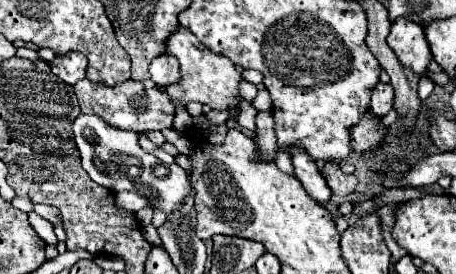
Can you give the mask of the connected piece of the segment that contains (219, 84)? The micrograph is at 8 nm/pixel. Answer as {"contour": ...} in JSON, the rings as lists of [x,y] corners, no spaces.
{"contour":[[[179,26],[175,34],[169,36],[167,40],[167,54],[175,56],[181,64],[181,82],[167,86],[167,94],[177,103],[177,112],[174,118],[174,128],[179,132],[184,132],[192,126],[192,117],[188,114],[185,106],[189,100],[207,104],[211,110],[229,110],[235,108],[239,114],[239,104],[241,104],[241,94],[239,94],[239,84],[241,84],[241,74],[235,70],[235,66],[219,56],[207,50],[187,28]]]}

